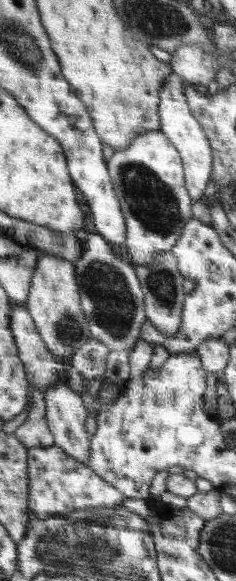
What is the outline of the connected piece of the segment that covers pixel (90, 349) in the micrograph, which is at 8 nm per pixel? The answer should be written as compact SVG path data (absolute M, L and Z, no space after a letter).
M91 338L71 355L72 367L82 374L84 380L96 383L97 379L106 372L110 352L111 350L104 343Z

